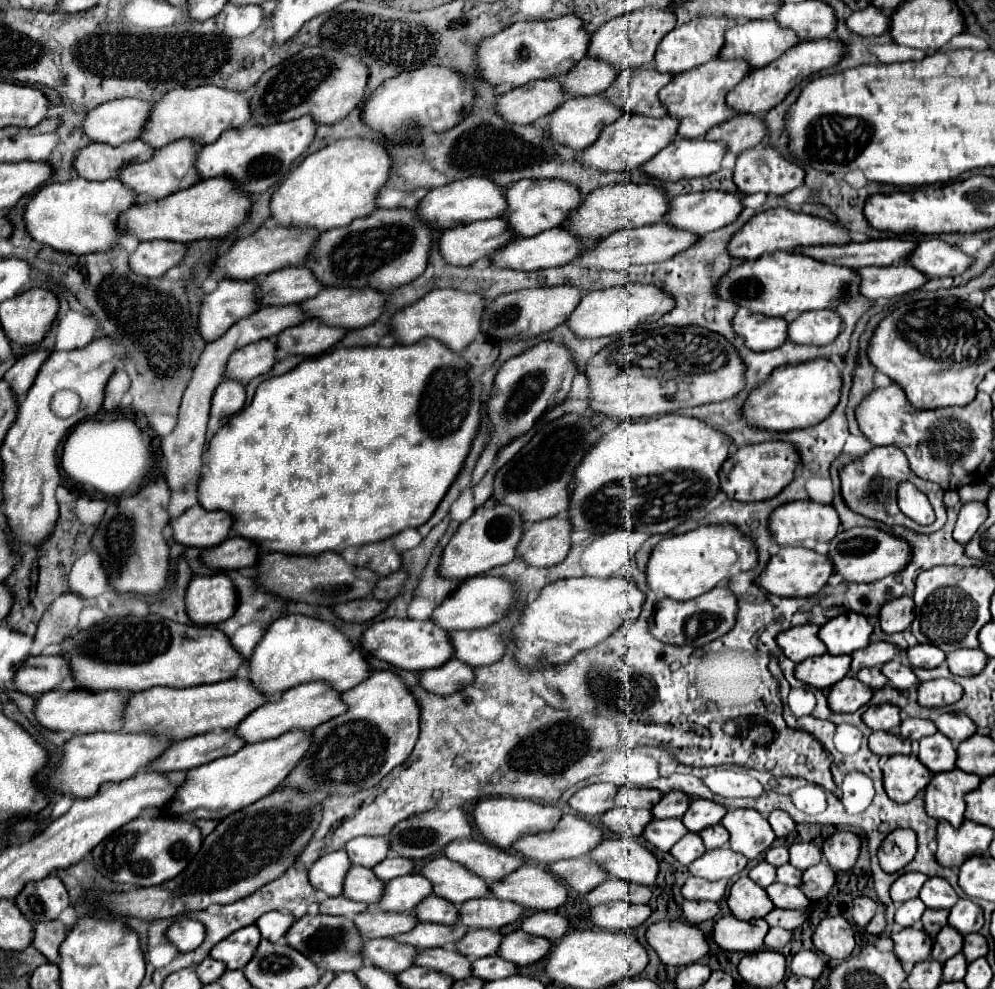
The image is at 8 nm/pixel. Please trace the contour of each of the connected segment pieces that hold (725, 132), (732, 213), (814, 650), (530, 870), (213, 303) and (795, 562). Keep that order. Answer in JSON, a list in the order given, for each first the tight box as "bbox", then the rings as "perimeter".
[{"bbox":[705,114,767,154],"perimeter":[[[739,114],[723,122],[721,126],[715,126],[705,134],[705,140],[717,140],[727,146],[729,154],[741,154],[743,150],[759,146],[763,138],[767,136],[765,124],[759,116],[751,114]]]},{"bbox":[663,190,739,236],"perimeter":[[[707,190],[673,198],[669,202],[667,214],[663,216],[663,222],[677,230],[689,230],[695,236],[703,236],[731,224],[739,212],[739,194]]]},{"bbox":[775,624,827,664],"perimeter":[[[803,624],[803,626],[795,626],[781,632],[775,640],[783,650],[783,654],[797,664],[809,656],[819,656],[827,652],[817,638],[817,630],[819,626],[815,624]]]},{"bbox":[489,864,567,910],"perimeter":[[[523,864],[513,874],[505,876],[501,882],[491,882],[489,890],[495,898],[517,902],[529,910],[555,910],[567,900],[567,888],[559,880],[555,880],[553,874],[549,874],[549,870],[537,864]]]},{"bbox":[197,280,257,342],"perimeter":[[[219,280],[217,288],[207,294],[199,308],[197,330],[205,342],[221,338],[239,318],[245,318],[257,310],[255,280]]]},{"bbox":[755,546,833,598],"perimeter":[[[787,546],[769,558],[763,572],[755,578],[755,584],[775,596],[787,596],[787,598],[813,596],[827,584],[827,578],[831,574],[833,574],[833,564],[827,556],[807,550],[807,548],[789,548]]]}]

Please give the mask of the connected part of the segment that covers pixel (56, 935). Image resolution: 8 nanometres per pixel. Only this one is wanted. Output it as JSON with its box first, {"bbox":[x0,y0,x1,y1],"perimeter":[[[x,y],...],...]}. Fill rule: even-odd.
{"bbox":[33,920,65,962],"perimeter":[[[61,920],[37,922],[33,928],[33,946],[47,956],[49,962],[57,962],[59,946],[65,940],[65,924]]]}

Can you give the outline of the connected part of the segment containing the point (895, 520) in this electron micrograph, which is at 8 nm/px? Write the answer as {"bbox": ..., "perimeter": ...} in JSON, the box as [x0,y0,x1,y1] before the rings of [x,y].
{"bbox":[839,446,947,534],"perimeter":[[[875,446],[867,454],[855,458],[847,466],[843,466],[839,470],[839,478],[841,478],[841,496],[843,496],[845,506],[849,510],[853,510],[855,514],[871,518],[875,522],[883,522],[885,526],[905,526],[909,530],[915,530],[917,534],[927,534],[927,526],[919,526],[917,522],[909,520],[899,510],[899,506],[897,506],[897,486],[901,482],[913,482],[929,498],[929,502],[935,510],[935,516],[937,516],[935,522],[941,522],[939,528],[943,528],[943,524],[947,520],[947,512],[945,512],[945,506],[943,506],[943,490],[933,482],[925,482],[925,480],[917,478],[909,470],[909,462],[907,462],[905,454],[901,450],[897,450],[897,446]]]}

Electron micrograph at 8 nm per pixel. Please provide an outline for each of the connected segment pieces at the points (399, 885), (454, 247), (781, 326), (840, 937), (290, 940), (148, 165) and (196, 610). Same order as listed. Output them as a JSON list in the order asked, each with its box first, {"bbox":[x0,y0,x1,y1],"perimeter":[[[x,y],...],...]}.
[{"bbox":[377,874,431,912],"perimeter":[[[409,874],[395,880],[389,880],[385,884],[383,896],[377,902],[377,908],[381,912],[407,912],[413,910],[425,896],[431,894],[431,884],[421,874]]]},{"bbox":[439,218,515,266],"perimeter":[[[491,218],[447,228],[439,236],[439,252],[445,262],[453,266],[471,266],[487,260],[497,248],[505,246],[513,238],[515,236],[503,218]]]},{"bbox":[733,308,787,352],"perimeter":[[[737,308],[737,314],[733,316],[733,332],[743,338],[749,350],[767,352],[775,350],[787,340],[787,322]]]},{"bbox":[813,916,855,960],"perimeter":[[[827,916],[817,924],[813,932],[813,944],[821,954],[833,960],[845,960],[855,948],[853,928],[845,918]]]},{"bbox":[285,914,363,972],"perimeter":[[[305,914],[303,918],[295,920],[293,926],[285,934],[285,944],[293,946],[301,954],[305,954],[313,964],[323,970],[339,972],[357,972],[363,966],[361,960],[361,934],[355,928],[353,920],[345,916],[325,916],[325,914]]]},{"bbox":[119,140,201,198],"perimeter":[[[177,140],[169,146],[163,146],[161,150],[155,150],[153,158],[149,158],[147,162],[135,162],[131,166],[125,166],[119,174],[119,180],[135,190],[135,194],[139,194],[141,198],[165,198],[173,192],[193,186],[199,180],[195,170],[195,156],[199,148],[201,146],[193,144],[191,140]]]},{"bbox":[185,574,235,624],"perimeter":[[[225,574],[195,576],[185,592],[185,612],[193,624],[219,624],[233,616],[235,586]]]}]

